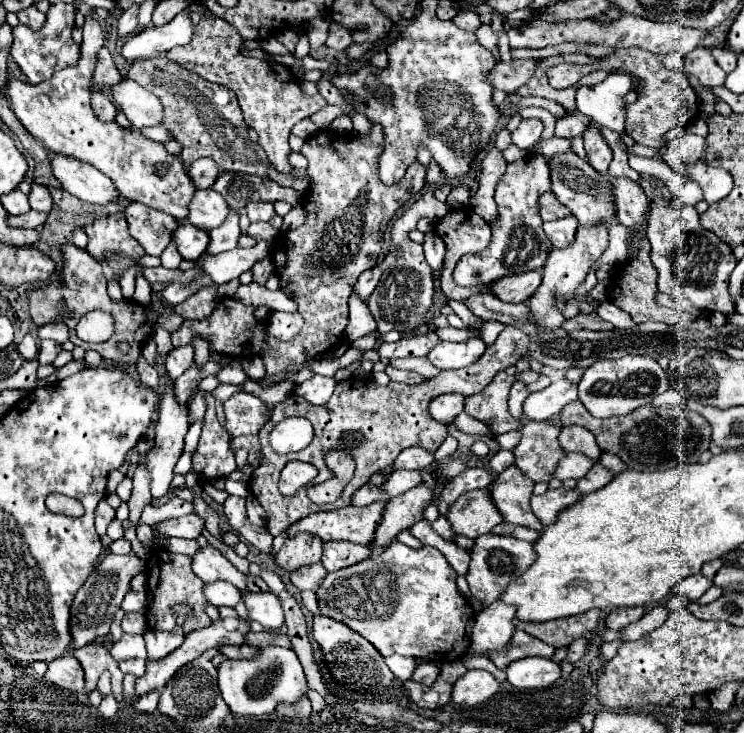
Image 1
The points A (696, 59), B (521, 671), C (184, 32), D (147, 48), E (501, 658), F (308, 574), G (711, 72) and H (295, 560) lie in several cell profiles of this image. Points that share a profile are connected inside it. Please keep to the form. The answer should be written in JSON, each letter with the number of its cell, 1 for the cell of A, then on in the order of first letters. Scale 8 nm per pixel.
{"A":1,"B":2,"C":3,"D":3,"E":4,"F":5,"G":1,"H":6}

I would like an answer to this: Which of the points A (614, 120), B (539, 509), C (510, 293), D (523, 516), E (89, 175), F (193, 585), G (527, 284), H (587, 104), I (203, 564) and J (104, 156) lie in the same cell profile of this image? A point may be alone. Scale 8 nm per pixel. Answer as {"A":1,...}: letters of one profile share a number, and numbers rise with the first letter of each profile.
{"A":1,"B":2,"C":3,"D":4,"E":5,"F":6,"G":3,"H":1,"I":7,"J":8}

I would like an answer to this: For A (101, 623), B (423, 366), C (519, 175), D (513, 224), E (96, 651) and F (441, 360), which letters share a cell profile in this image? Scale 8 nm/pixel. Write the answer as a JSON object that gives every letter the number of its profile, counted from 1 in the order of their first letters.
{"A":1,"B":2,"C":3,"D":3,"E":4,"F":5}

